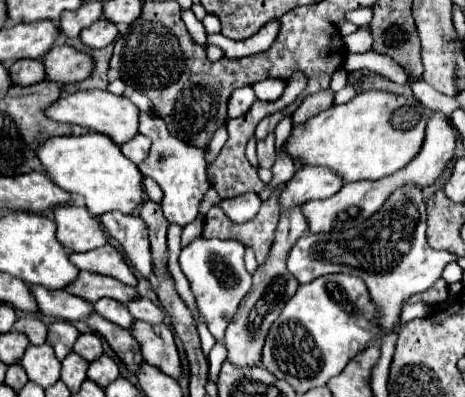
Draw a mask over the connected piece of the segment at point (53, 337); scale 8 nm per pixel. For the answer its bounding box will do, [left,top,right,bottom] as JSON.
[47,321,79,361]

